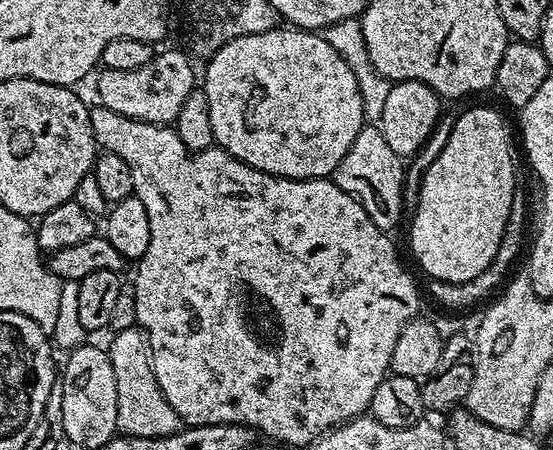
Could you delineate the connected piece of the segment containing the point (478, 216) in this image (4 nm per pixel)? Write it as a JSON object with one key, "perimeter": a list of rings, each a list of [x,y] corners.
{"perimeter":[[[466,109],[454,121],[454,126],[450,129],[450,134],[446,137],[446,142],[442,145],[442,150],[434,157],[434,162],[426,169],[426,174],[422,177],[422,186],[418,189],[418,206],[414,209],[414,222],[410,225],[410,249],[414,252],[414,257],[418,260],[418,265],[427,273],[427,278],[435,281],[447,281],[453,285],[459,285],[465,281],[476,279],[480,271],[492,263],[496,251],[502,242],[502,236],[506,230],[506,224],[510,218],[510,208],[514,202],[514,153],[510,150],[510,133],[506,130],[506,121],[494,109]]]}

